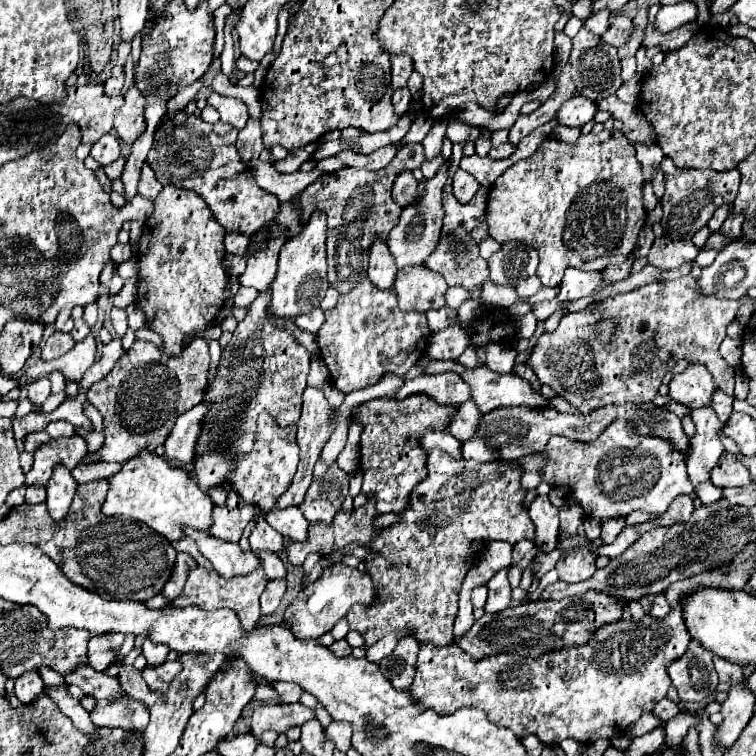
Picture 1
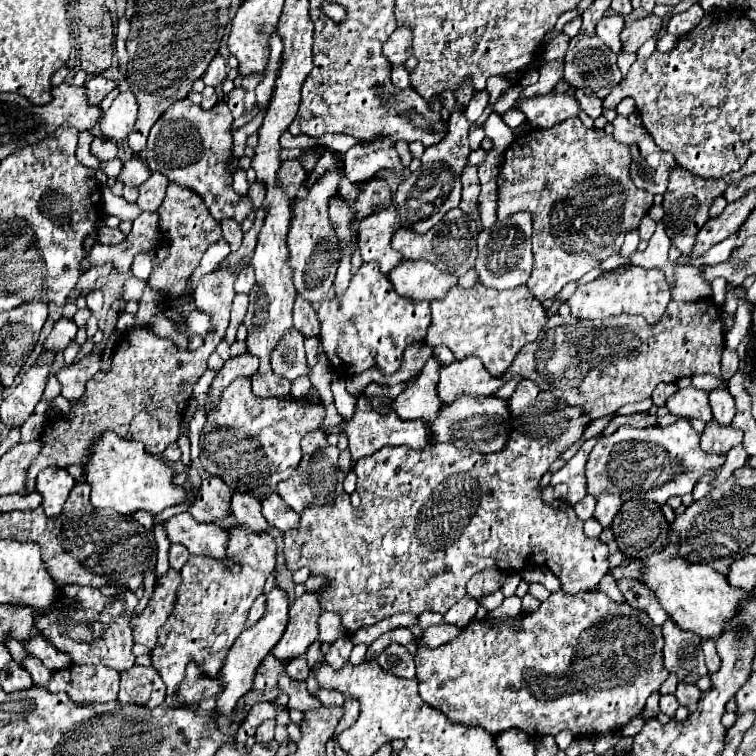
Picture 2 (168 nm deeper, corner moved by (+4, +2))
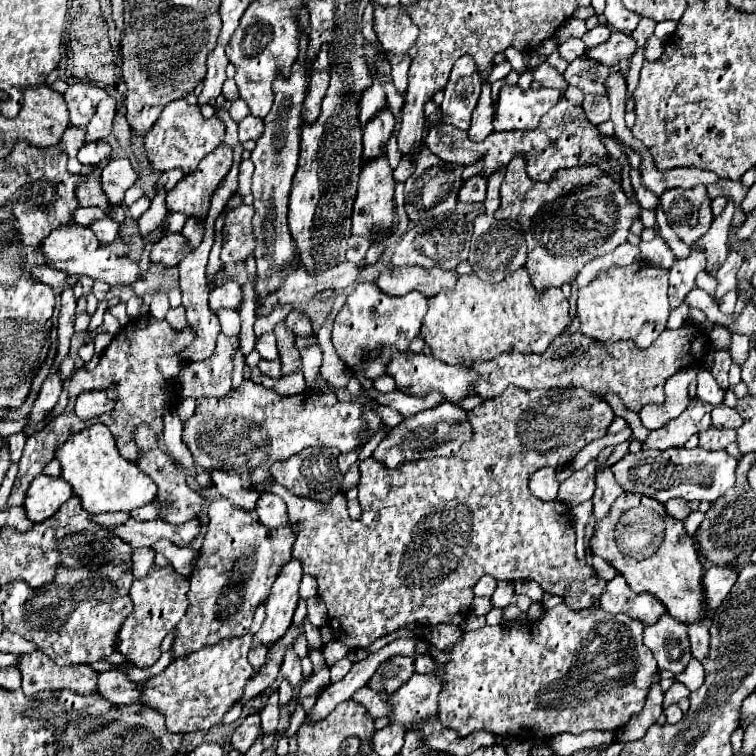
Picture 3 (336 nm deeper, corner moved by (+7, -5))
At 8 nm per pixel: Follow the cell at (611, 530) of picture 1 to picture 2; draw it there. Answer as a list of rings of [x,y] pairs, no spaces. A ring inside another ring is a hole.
[[[604,494],[600,496],[598,504],[596,504],[596,510],[594,510],[594,518],[602,524],[602,528],[610,528],[612,526],[612,520],[614,516],[618,514],[622,506],[622,500],[620,496],[612,496],[612,494]]]

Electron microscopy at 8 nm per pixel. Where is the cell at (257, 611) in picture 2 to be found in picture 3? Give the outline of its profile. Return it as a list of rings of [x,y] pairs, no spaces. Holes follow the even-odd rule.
[[[251,633],[201,647],[199,651],[189,653],[187,657],[173,659],[163,673],[137,685],[139,691],[143,691],[143,705],[159,711],[165,717],[167,729],[171,733],[195,733],[211,729],[213,725],[221,723],[223,715],[235,705],[241,695],[241,689],[253,673],[253,667],[247,661],[249,647]]]

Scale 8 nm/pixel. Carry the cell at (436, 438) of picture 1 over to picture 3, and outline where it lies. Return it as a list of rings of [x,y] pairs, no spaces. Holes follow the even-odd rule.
[[[251,379],[243,381],[243,385],[231,391],[225,397],[203,397],[197,399],[197,409],[191,419],[183,425],[183,443],[189,447],[193,459],[203,469],[221,467],[223,471],[237,471],[245,487],[251,489],[251,483],[273,483],[269,475],[269,467],[279,459],[289,459],[297,451],[305,447],[339,447],[341,453],[355,451],[359,453],[363,445],[359,445],[359,433],[365,427],[365,419],[361,419],[361,403],[341,403],[335,393],[315,393],[305,391],[297,395],[279,395],[275,389],[267,389]]]

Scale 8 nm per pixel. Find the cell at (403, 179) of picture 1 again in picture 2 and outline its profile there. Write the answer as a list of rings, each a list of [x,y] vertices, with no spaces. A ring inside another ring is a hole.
[[[362,140],[344,156],[344,176],[352,184],[376,175],[382,168],[390,170],[394,176],[404,176],[404,166],[394,144],[388,144],[388,140]]]

